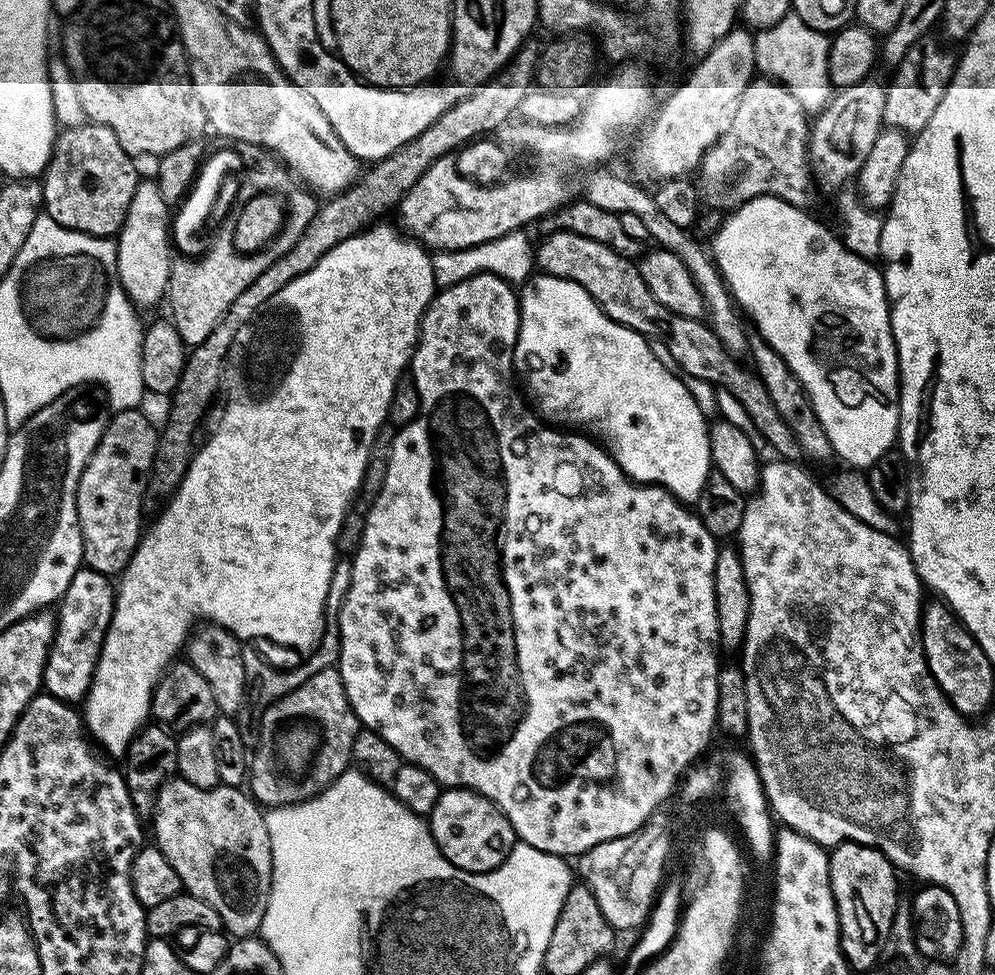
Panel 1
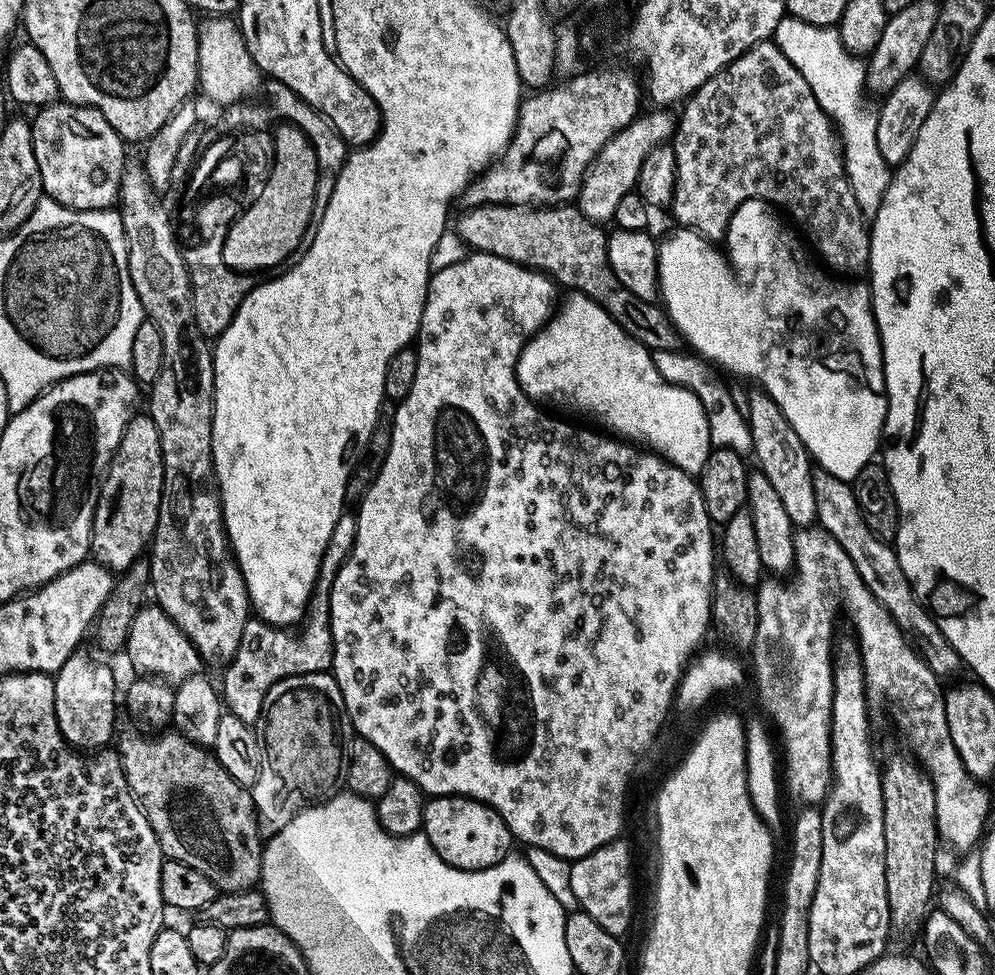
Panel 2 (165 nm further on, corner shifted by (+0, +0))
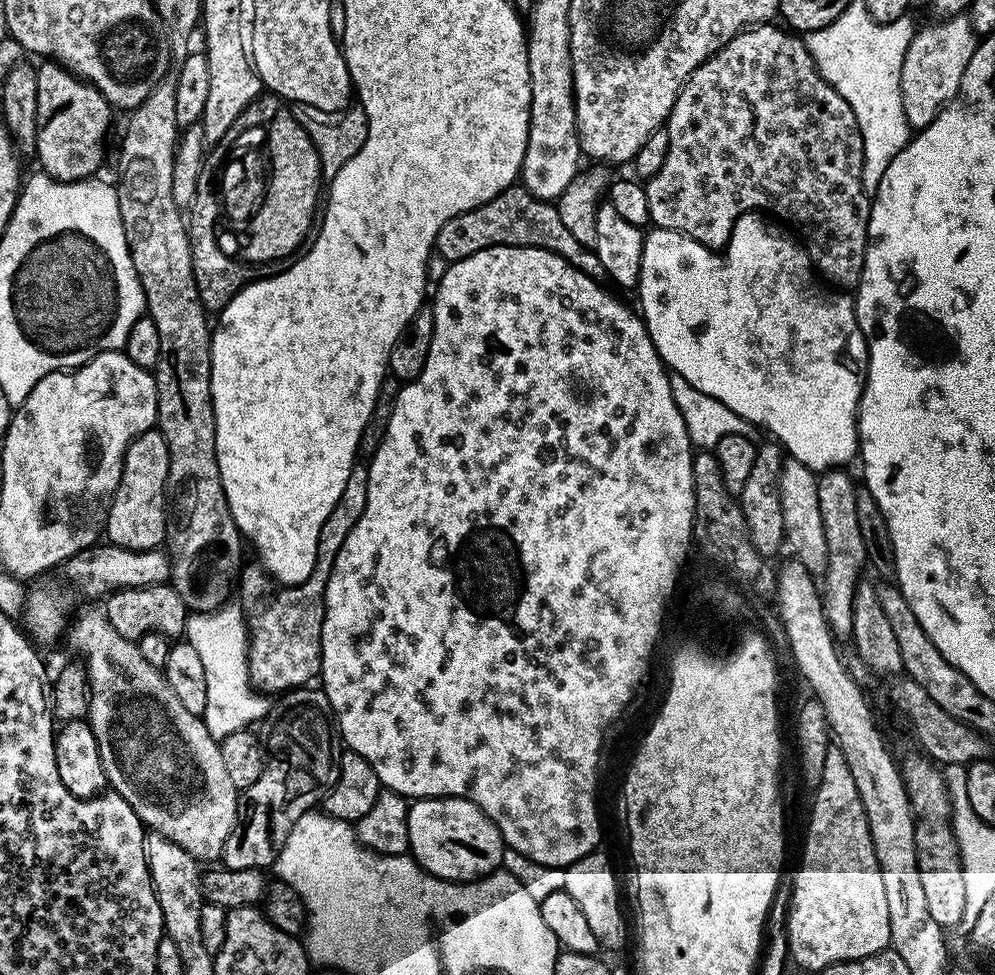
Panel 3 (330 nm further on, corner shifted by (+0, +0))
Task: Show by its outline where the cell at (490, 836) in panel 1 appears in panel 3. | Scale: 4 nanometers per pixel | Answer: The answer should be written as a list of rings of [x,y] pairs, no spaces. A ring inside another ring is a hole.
[[[457,796],[417,799],[408,809],[408,829],[412,859],[440,880],[475,882],[503,865],[506,845],[496,823],[469,800]]]

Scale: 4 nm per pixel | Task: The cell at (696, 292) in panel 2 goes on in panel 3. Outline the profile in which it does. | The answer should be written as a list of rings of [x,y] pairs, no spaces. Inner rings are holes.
[[[759,211],[747,212],[739,216],[722,254],[711,248],[704,248],[694,238],[684,236],[681,232],[653,227],[645,235],[642,250],[642,270],[638,285],[641,308],[639,311],[642,313],[644,325],[648,327],[648,333],[661,360],[675,375],[686,378],[686,382],[690,382],[690,386],[702,390],[702,394],[710,394],[710,398],[718,398],[723,404],[730,406],[730,410],[734,410],[734,414],[746,418],[752,424],[757,426],[765,424],[777,436],[773,437],[783,445],[791,459],[802,462],[813,472],[819,474],[830,468],[847,465],[847,460],[851,456],[853,459],[857,455],[856,413],[860,410],[860,396],[864,392],[863,379],[868,374],[868,347],[856,321],[853,297],[828,286],[819,288],[814,281],[808,280],[808,272],[811,273],[813,267],[807,252],[779,223],[773,222],[771,219],[763,220],[760,216],[763,215]]]

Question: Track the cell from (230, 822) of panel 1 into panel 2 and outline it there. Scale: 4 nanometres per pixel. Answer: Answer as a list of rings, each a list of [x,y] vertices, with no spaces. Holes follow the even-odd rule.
[[[175,730],[153,735],[156,736],[153,740],[143,740],[140,736],[122,736],[119,737],[118,751],[126,782],[132,796],[140,803],[140,809],[146,814],[165,857],[186,862],[186,866],[194,866],[194,870],[202,870],[202,874],[206,874],[206,878],[210,878],[210,882],[214,882],[220,892],[247,892],[255,889],[260,883],[262,837],[260,827],[256,825],[256,807],[252,805],[251,791],[234,782],[234,778],[222,770],[209,749],[190,742]]]

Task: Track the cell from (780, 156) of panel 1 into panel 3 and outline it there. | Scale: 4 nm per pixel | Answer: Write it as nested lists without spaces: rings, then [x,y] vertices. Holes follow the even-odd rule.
[[[765,22],[745,28],[723,48],[717,50],[706,63],[699,64],[684,81],[684,89],[678,94],[672,113],[666,121],[668,129],[666,162],[662,162],[662,170],[658,170],[658,174],[654,174],[654,178],[650,178],[644,184],[646,199],[650,202],[650,221],[655,227],[674,230],[681,232],[684,236],[694,238],[704,248],[720,250],[731,238],[732,228],[739,216],[769,208],[773,212],[771,213],[773,217],[781,216],[781,218],[776,218],[783,221],[785,225],[792,224],[791,231],[802,241],[802,247],[807,252],[809,260],[812,261],[813,269],[817,273],[820,271],[829,280],[825,281],[833,289],[852,290],[859,285],[862,278],[864,251],[868,248],[870,196],[865,192],[862,182],[862,170],[864,169],[862,130],[858,126],[858,118],[854,118],[854,110],[850,110],[850,102],[846,102],[846,98],[842,98],[842,94],[838,94],[834,86],[825,82],[820,71],[816,69],[814,58],[808,52],[803,39],[783,27],[775,28],[774,25],[775,23]]]

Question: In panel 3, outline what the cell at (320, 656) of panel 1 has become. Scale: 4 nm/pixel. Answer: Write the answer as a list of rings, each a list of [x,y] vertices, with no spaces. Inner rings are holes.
[[[357,462],[352,467],[350,478],[346,482],[346,490],[342,490],[342,498],[338,498],[338,506],[326,518],[326,522],[320,531],[318,542],[318,554],[316,565],[301,584],[280,584],[266,571],[259,562],[245,563],[240,570],[238,581],[238,603],[244,612],[244,618],[248,621],[248,677],[252,680],[252,686],[260,694],[283,694],[294,688],[302,688],[311,685],[320,674],[320,655],[322,654],[322,622],[324,621],[324,591],[330,582],[330,574],[334,562],[338,558],[338,550],[342,550],[342,542],[350,535],[350,530],[358,526],[358,518],[366,510],[366,498],[368,497],[368,464]]]

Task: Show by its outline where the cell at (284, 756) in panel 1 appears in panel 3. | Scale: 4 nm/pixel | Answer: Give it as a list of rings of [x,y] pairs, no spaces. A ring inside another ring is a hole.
[[[305,686],[287,691],[277,700],[280,701],[271,705],[266,720],[268,736],[263,737],[266,759],[262,778],[258,778],[254,786],[243,789],[236,802],[236,825],[222,857],[223,867],[230,870],[271,869],[280,857],[282,846],[286,846],[286,838],[290,838],[290,830],[294,830],[294,822],[298,822],[302,814],[313,811],[327,796],[334,782],[338,782],[342,741],[335,719],[330,715],[332,707],[328,695],[319,687]]]

